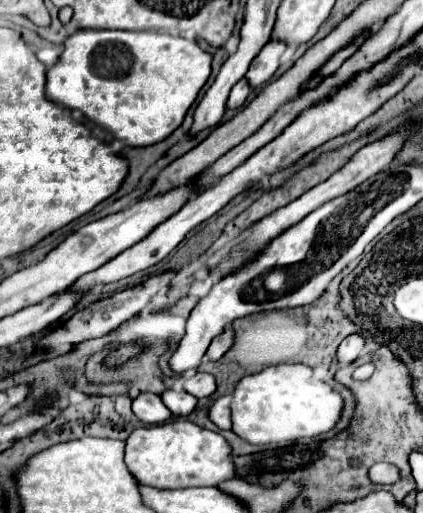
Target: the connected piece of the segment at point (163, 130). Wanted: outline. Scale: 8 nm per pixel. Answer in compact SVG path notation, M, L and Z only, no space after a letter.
M81 28L69 34L69 38L63 42L63 52L59 56L59 60L47 70L47 96L51 98L51 102L57 102L63 108L69 110L79 110L83 112L83 116L87 120L91 120L95 126L101 126L103 130L107 130L115 140L123 140L125 146L131 148L143 148L143 146L151 146L157 144L161 140L165 140L185 118L189 106L195 102L199 90L203 88L203 84L207 82L211 74L211 56L207 52L203 52L197 42L189 42L185 38L175 38L169 34L159 34L159 32L127 32L127 30L89 30L89 28Z

